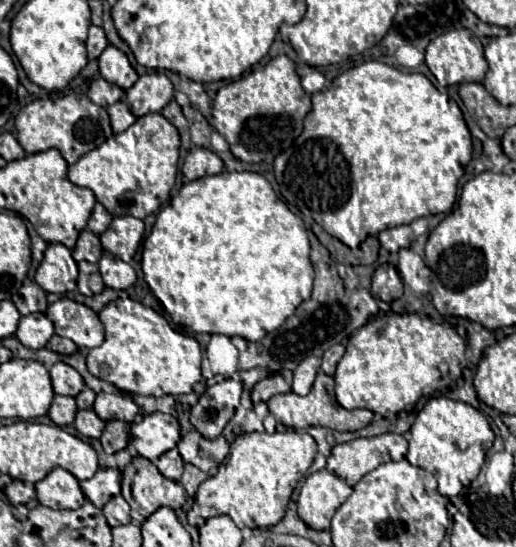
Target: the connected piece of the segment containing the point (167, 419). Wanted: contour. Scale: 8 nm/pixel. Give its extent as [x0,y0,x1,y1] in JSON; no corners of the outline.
[129,412,181,460]

